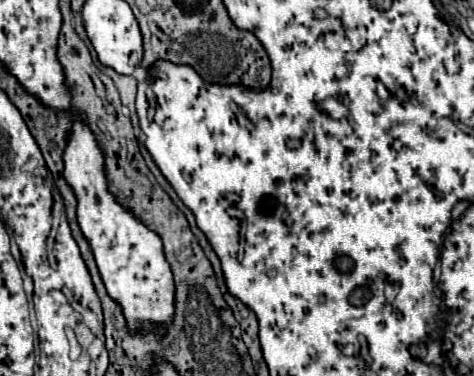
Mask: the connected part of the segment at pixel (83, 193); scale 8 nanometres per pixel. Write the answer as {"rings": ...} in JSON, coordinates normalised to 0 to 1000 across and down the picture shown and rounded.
{"rings":[[[175,327],[158,338],[158,359],[150,359],[150,380],[141,380],[133,428],[133,465],[141,465],[141,487],[158,497],[167,598],[175,625],[188,636],[226,779],[259,816],[272,870],[289,870],[293,859],[331,859],[340,864],[335,880],[344,880],[352,848],[361,848],[369,758],[335,625],[310,614],[302,593],[243,540],[238,519],[226,519],[226,476],[217,476],[217,412],[209,412],[209,391],[200,391],[200,359],[192,359]]]}

